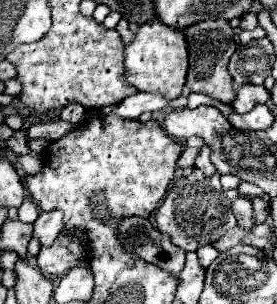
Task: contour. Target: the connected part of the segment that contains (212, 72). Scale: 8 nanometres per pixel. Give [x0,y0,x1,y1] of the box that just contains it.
[182,20,236,104]

